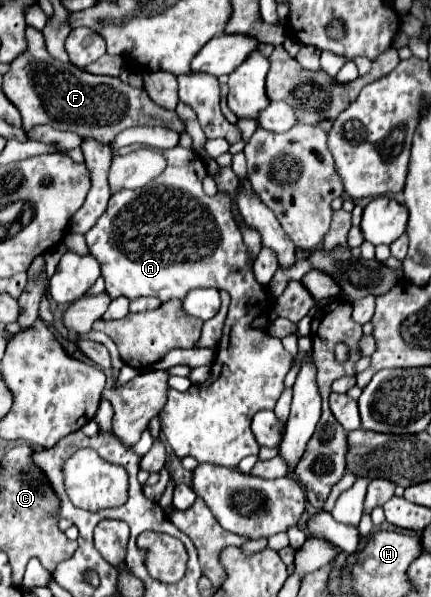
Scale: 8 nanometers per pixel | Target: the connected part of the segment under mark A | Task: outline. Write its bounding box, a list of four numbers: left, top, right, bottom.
[86,145,292,469]

